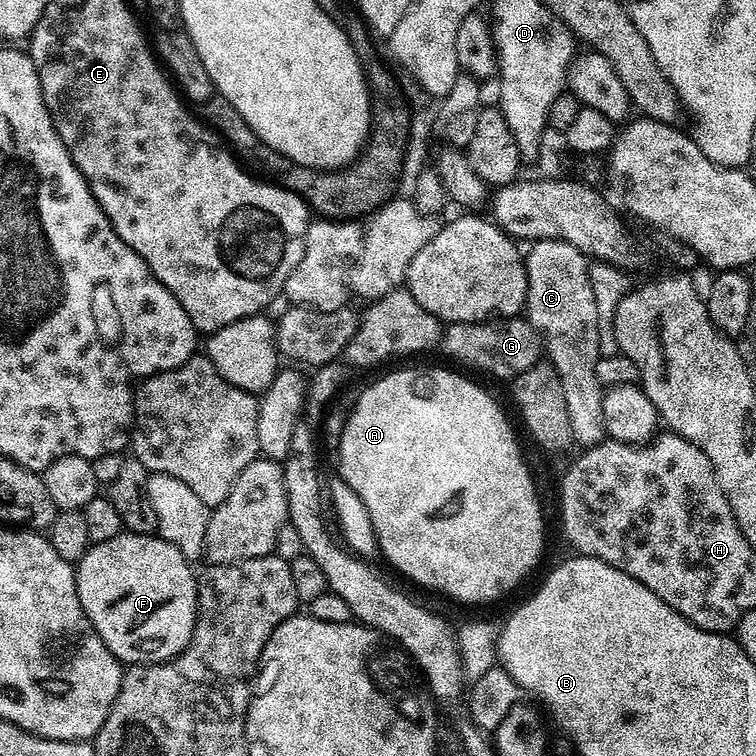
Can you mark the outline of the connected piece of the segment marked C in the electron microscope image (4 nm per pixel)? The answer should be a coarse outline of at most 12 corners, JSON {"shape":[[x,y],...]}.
{"shape":[[525,255],[525,317],[562,378],[573,441],[606,436],[588,258]]}

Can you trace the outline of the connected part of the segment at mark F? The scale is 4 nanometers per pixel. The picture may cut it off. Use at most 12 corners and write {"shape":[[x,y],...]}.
{"shape":[[119,532],[76,561],[78,602],[117,660],[165,664],[196,625],[193,565]]}

